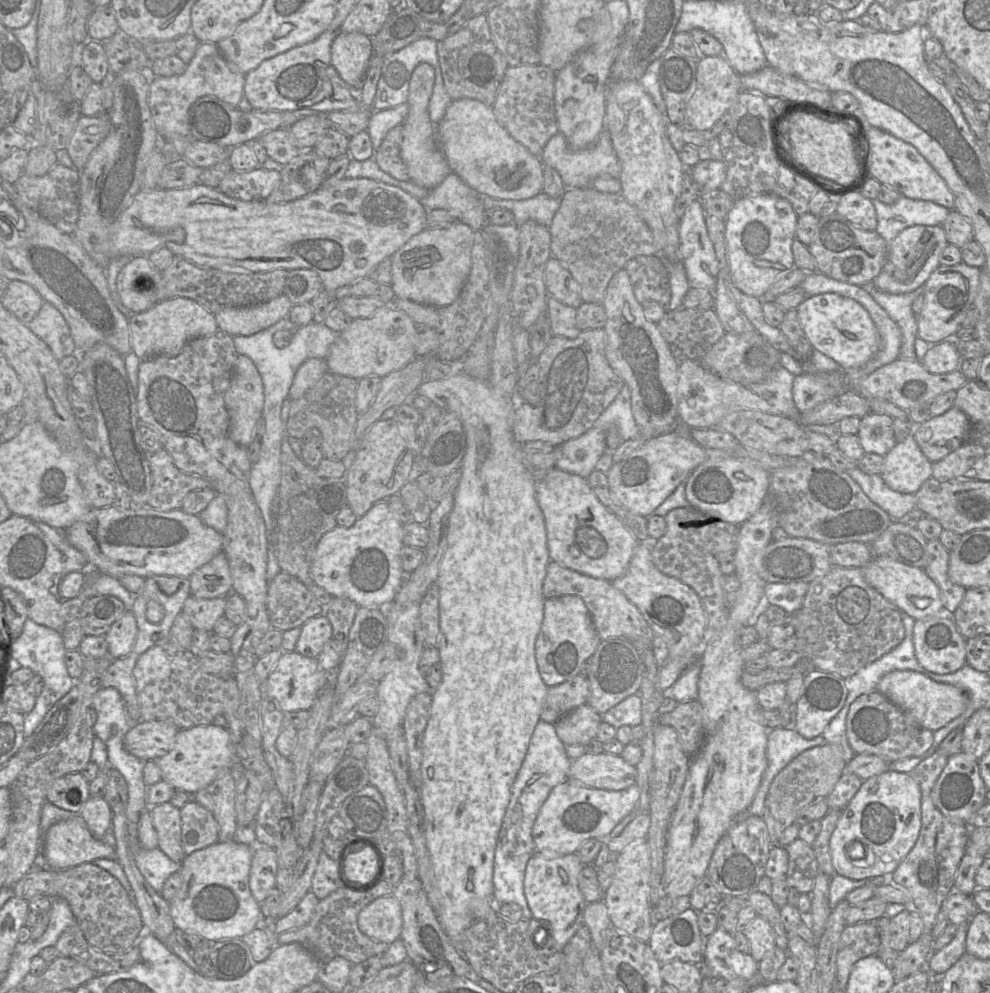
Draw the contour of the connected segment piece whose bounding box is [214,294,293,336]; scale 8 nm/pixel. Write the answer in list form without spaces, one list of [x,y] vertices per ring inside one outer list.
[[[281,294],[267,302],[226,308],[214,315],[220,331],[231,336],[250,336],[288,317],[292,307],[288,297]]]

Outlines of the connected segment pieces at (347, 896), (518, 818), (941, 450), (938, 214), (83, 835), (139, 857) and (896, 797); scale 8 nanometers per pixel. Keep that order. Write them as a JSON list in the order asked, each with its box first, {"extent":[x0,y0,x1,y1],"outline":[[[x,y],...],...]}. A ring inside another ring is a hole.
[{"extent":[277,880,395,965],"outline":[[[385,880],[366,892],[353,891],[341,886],[324,899],[319,900],[308,924],[279,934],[277,938],[278,945],[299,943],[321,963],[326,963],[334,957],[340,956],[355,965],[372,956],[381,956],[388,945],[364,935],[358,928],[358,915],[364,907],[375,899],[392,894],[395,886]]]},{"extent":[493,720,572,920],"outline":[[[539,720],[535,726],[526,755],[511,788],[494,854],[493,901],[495,904],[518,904],[522,909],[523,919],[527,920],[533,918],[524,894],[526,865],[536,852],[532,837],[533,824],[551,790],[569,778],[572,762],[566,754],[566,745],[558,737],[554,725],[555,723]]]},{"extent":[913,407,971,463],"outline":[[[956,407],[914,425],[913,436],[923,454],[933,463],[958,449],[968,438],[971,422]]]},{"extent":[871,195,950,245],"outline":[[[901,195],[893,204],[871,200],[877,214],[875,231],[887,245],[905,228],[914,225],[942,225],[950,209],[932,201],[911,199]]]},{"extent":[42,815,116,870],"outline":[[[79,815],[53,824],[42,840],[42,852],[54,870],[65,870],[95,859],[116,859],[115,849],[96,839]]]},{"extent":[129,823,181,893],"outline":[[[129,823],[130,848],[135,863],[150,886],[161,893],[164,882],[176,872],[179,872],[181,863],[171,860],[158,847],[145,849],[138,840],[137,824]]]},{"extent":[830,770,921,880],"outline":[[[888,770],[882,774],[863,780],[859,790],[842,809],[840,818],[830,838],[830,855],[837,874],[853,880],[881,877],[892,872],[915,845],[921,828],[921,792],[918,783],[910,773]],[[853,841],[859,841],[866,850],[874,854],[874,863],[870,866],[864,858],[851,860],[846,854],[846,847]]]}]

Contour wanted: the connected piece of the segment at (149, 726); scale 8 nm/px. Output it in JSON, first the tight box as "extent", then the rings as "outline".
{"extent":[124,721,179,762],"outline":[[[170,721],[135,722],[124,737],[124,747],[147,762],[165,755],[173,746],[179,728]]]}

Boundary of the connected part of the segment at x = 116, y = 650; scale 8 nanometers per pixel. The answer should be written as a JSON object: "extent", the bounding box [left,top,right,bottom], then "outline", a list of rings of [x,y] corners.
{"extent":[105,610,138,660],"outline":[[[125,610],[105,634],[108,655],[112,660],[130,653],[137,637],[138,627],[132,611]]]}

